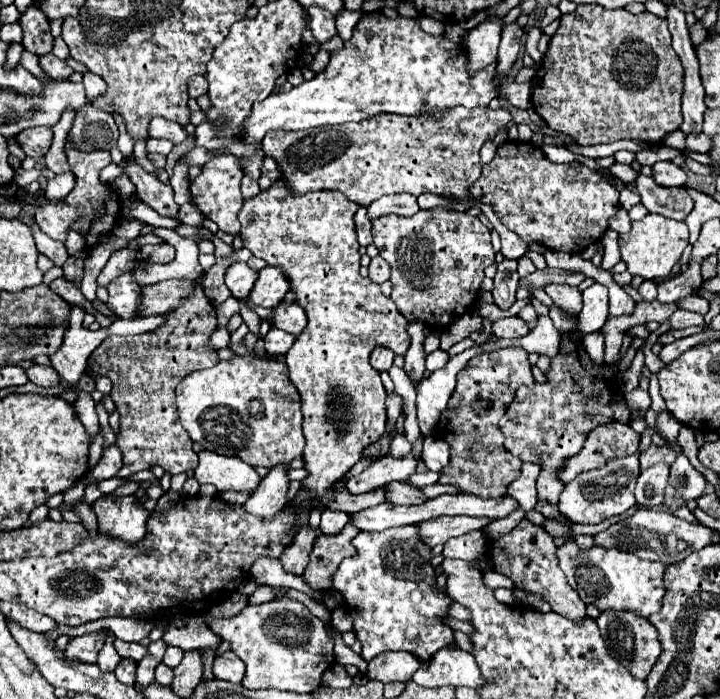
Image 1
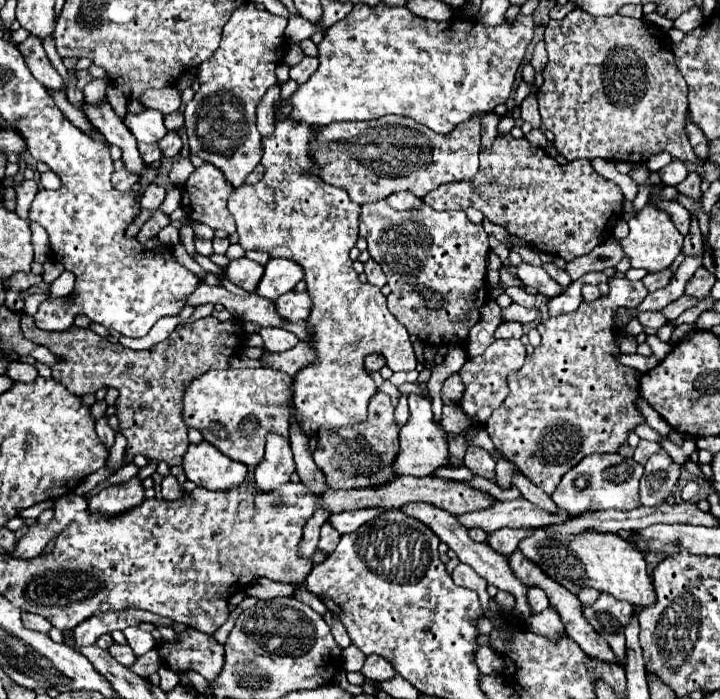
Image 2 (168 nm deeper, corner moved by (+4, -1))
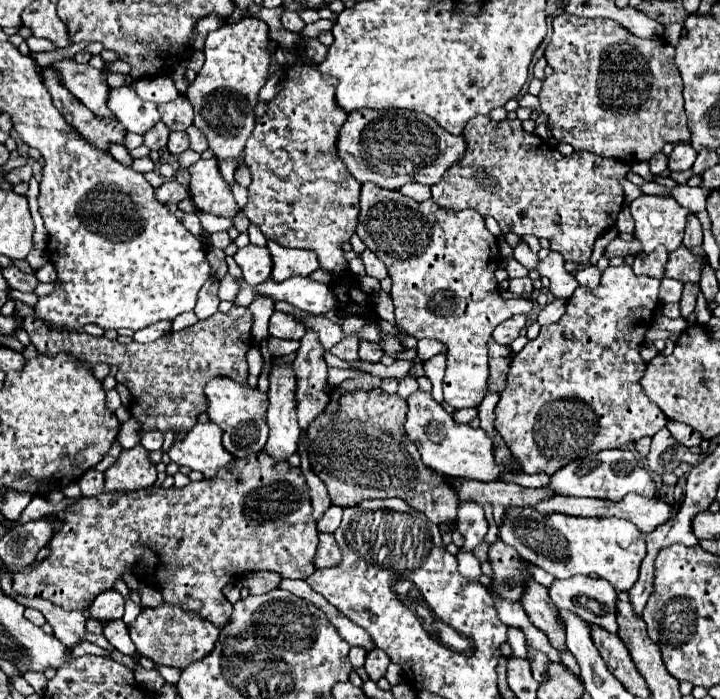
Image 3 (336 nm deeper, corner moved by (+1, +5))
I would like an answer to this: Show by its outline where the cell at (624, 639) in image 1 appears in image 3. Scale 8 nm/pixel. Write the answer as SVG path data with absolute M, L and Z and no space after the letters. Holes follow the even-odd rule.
M590 576L554 580L554 584L550 586L550 598L558 610L570 610L574 614L580 614L582 620L590 620L608 630L610 634L618 634L618 592L608 582ZM592 602L600 602L604 606L600 614L596 614Z

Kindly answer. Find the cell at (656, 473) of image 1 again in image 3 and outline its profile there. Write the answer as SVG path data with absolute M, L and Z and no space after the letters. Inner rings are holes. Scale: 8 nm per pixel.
M668 428L658 430L652 436L652 446L650 446L650 454L646 456L646 464L648 470L656 476L662 476L666 472L674 472L682 462L688 464L698 464L698 456L692 454L686 446L678 444L672 434L668 432Z

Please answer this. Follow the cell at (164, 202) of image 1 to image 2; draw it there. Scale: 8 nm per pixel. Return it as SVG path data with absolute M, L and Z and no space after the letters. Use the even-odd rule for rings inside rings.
M103 100L99 104L85 102L85 116L107 138L109 144L121 148L125 168L133 174L141 174L145 168L145 162L141 160L141 156L137 152L137 140L129 132L129 128L123 124L123 120L113 112L111 104L107 100Z

